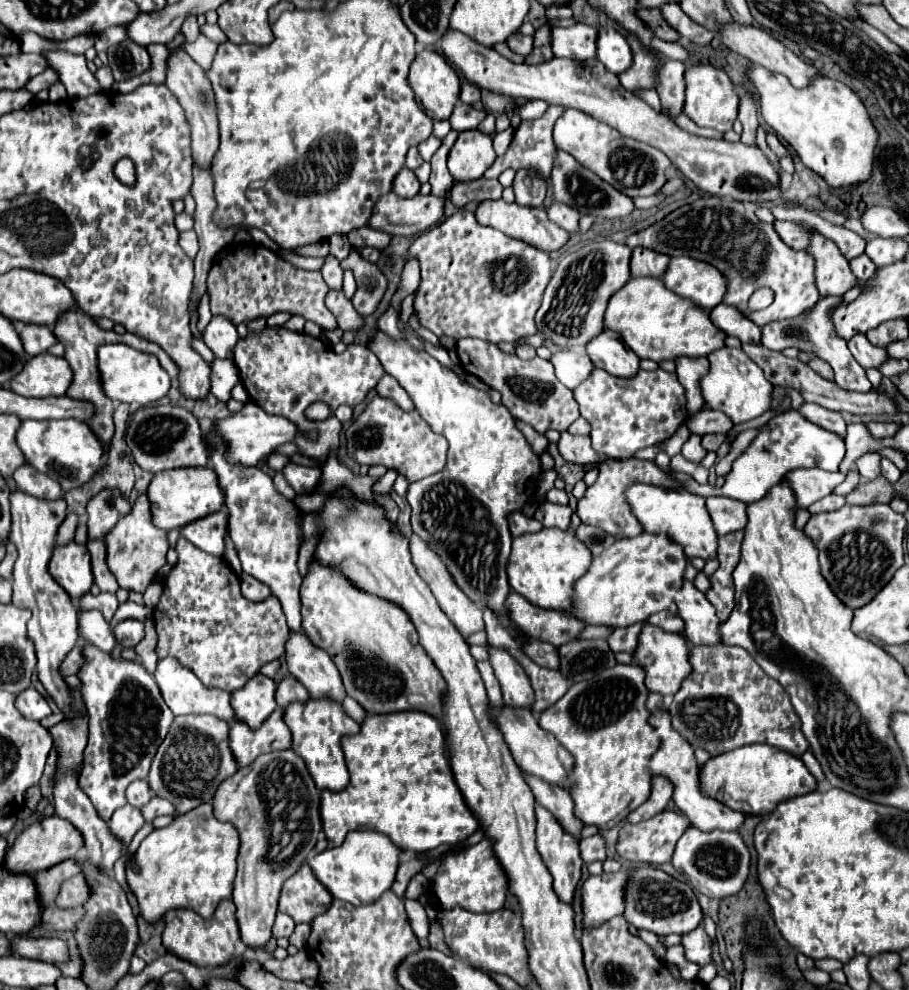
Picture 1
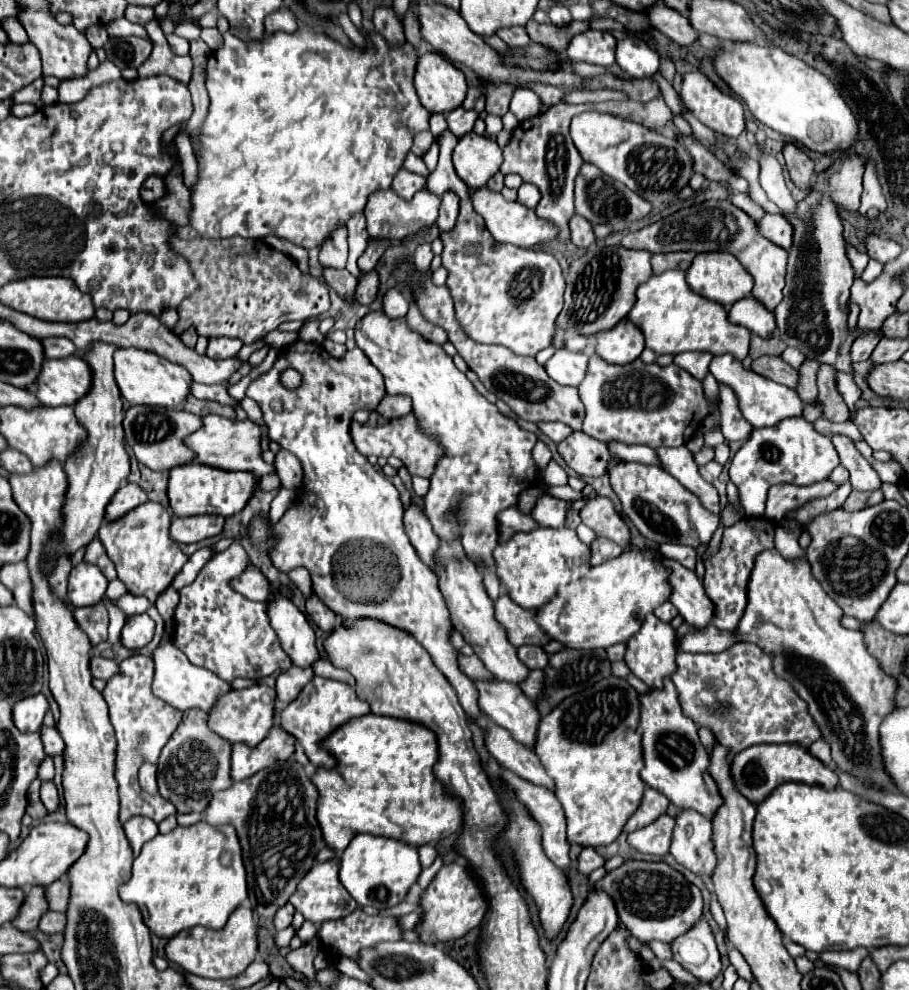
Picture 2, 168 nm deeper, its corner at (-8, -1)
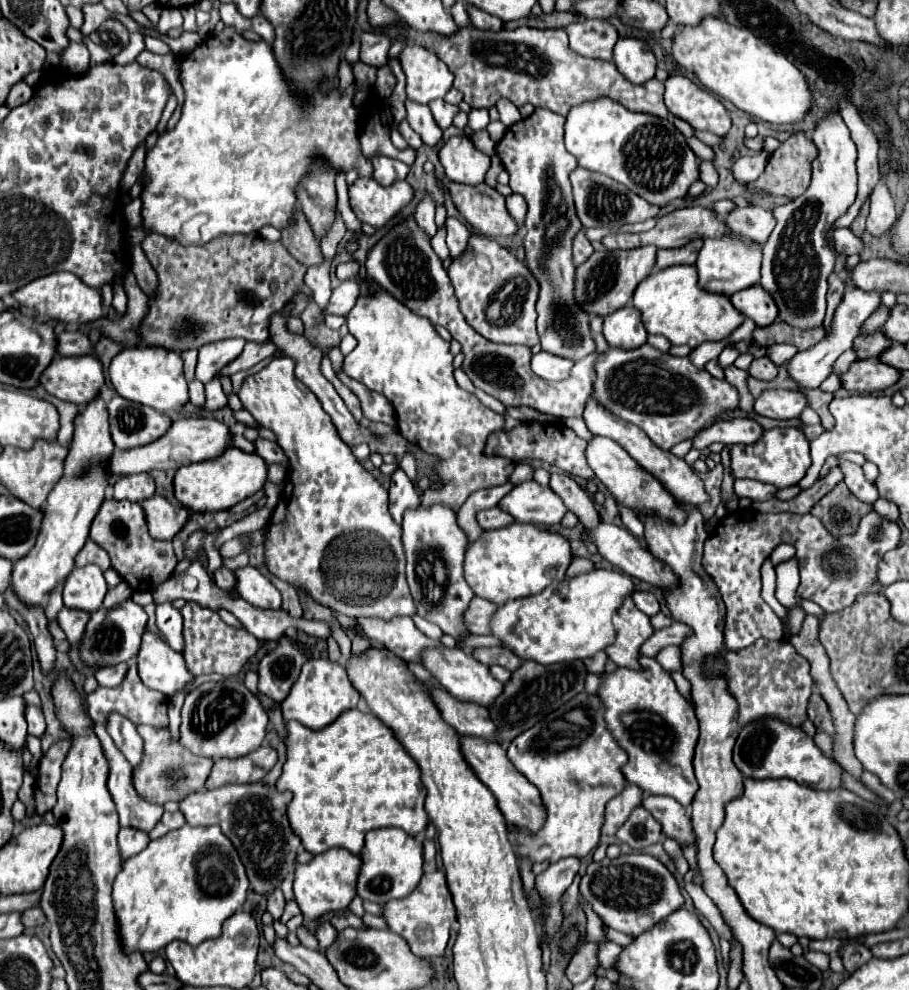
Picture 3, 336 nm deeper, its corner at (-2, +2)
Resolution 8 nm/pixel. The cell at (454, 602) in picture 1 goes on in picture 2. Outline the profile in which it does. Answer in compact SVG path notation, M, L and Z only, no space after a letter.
M411 502L405 508L403 524L405 524L405 532L407 532L409 540L411 540L411 544L415 546L415 550L423 558L423 562L427 566L437 564L439 560L435 556L435 550L439 546L439 538L435 536L429 518L425 516L425 512L415 502Z

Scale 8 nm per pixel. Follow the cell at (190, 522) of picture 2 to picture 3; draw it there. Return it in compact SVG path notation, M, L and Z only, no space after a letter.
M155 495L141 505L147 509L147 525L151 529L151 537L159 541L171 541L193 515L191 509L173 505L161 495Z

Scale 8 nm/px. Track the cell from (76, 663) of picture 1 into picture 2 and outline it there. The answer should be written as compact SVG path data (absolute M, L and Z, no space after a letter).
M99 654L91 656L91 674L93 678L101 678L101 680L109 680L113 674L117 674L119 664L111 658L103 658Z

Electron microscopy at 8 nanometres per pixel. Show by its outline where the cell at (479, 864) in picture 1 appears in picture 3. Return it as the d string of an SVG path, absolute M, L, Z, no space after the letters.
M443 871L425 873L421 877L419 885L413 889L413 893L409 893L407 897L403 897L399 901L391 901L385 905L383 917L387 919L389 929L395 931L397 935L401 935L409 943L409 947L415 955L419 955L423 959L443 955L447 941L449 941L451 925L457 921L457 909L453 905L453 897L451 897L451 891L445 881L445 873Z

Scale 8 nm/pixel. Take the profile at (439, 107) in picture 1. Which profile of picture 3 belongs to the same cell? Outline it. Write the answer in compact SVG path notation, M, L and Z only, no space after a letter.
M407 45L401 53L401 65L407 75L407 99L415 103L427 105L443 99L453 87L453 73L431 49Z

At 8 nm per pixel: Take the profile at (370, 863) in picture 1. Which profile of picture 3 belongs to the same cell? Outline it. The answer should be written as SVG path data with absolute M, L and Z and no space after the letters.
M373 829L367 833L365 847L359 857L361 867L357 877L357 895L379 905L409 895L423 875L423 843L401 829Z

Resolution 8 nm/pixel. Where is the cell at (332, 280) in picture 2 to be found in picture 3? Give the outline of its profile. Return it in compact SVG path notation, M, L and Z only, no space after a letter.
M301 211L295 213L295 225L291 229L283 229L281 243L305 267L321 265L325 261L319 241L315 241L311 227L307 225L307 219Z

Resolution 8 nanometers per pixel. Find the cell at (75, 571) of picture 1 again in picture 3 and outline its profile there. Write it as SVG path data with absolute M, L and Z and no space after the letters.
M85 565L85 567L73 569L67 575L63 601L65 601L65 607L93 613L95 609L101 607L105 593L107 593L107 583L103 579L103 571L95 565Z

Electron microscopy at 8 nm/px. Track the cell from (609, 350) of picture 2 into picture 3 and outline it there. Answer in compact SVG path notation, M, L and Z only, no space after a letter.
M631 305L605 317L603 335L611 347L619 349L637 349L647 341L647 331L641 323L639 311Z

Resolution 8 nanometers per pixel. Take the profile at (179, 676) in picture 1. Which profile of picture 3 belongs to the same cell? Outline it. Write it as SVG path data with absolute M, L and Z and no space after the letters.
M151 631L143 635L141 651L137 655L137 667L143 685L163 693L165 697L187 691L187 685L195 681L181 653L173 651L165 639Z

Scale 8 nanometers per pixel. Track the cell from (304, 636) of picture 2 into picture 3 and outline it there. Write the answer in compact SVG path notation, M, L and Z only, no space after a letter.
M255 567L239 569L239 571L235 571L235 575L237 575L235 589L247 603L251 603L253 607L259 607L259 609L275 609L275 611L281 609L281 593Z

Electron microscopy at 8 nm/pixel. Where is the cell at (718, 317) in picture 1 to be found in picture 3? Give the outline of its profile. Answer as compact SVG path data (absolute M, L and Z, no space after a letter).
M753 285L743 291L737 291L729 299L733 307L741 311L745 317L749 317L751 321L755 321L757 327L767 327L777 317L775 301L761 285Z

